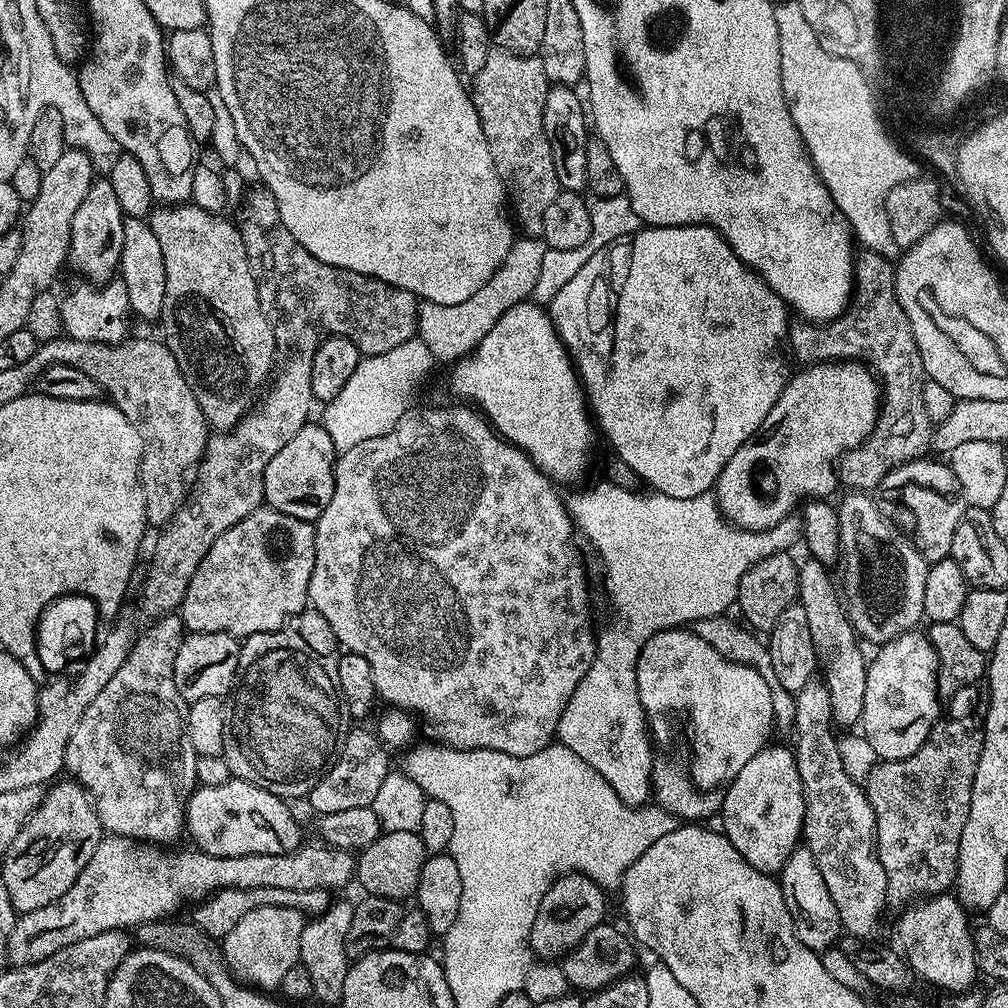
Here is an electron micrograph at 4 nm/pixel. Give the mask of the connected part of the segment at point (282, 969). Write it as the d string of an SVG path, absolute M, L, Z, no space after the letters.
M258 906L258 910L250 910L250 914L238 918L230 934L222 937L222 951L228 971L237 981L257 990L279 989L283 976L290 971L290 966L300 963L300 943L305 923L305 913L290 906Z

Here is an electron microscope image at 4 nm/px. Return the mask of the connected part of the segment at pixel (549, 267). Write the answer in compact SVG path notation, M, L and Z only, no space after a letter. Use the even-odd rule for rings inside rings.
M627 195L611 196L608 199L598 198L591 206L591 222L590 236L586 242L578 248L578 250L554 250L547 247L541 263L541 271L531 294L533 303L547 306L551 304L555 294L578 274L578 270L582 268L598 252L604 249L608 244L612 244L616 240L620 240L624 236L631 235L639 229L640 221L637 218L633 207ZM596 203L596 204L595 204Z

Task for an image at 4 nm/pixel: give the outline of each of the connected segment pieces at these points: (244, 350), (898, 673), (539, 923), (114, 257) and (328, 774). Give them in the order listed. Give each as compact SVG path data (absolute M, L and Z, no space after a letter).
M193 202L160 206L150 216L166 266L166 298L158 321L159 327L164 327L162 340L174 354L205 420L216 430L230 429L248 415L254 397L265 387L276 359L274 334L270 322L266 322L266 314L262 314L244 239L239 227L223 218L223 215L200 209Z
M913 630L879 645L875 652L876 657L868 660L866 702L860 715L862 734L880 760L910 758L942 716L942 697L936 691L936 651L923 631Z
M565 872L553 880L538 906L538 914L528 939L529 948L544 962L567 956L584 941L590 930L594 930L594 926L605 923L604 896L605 889L598 887L589 876L581 872Z
M106 178L93 179L90 190L86 190L86 198L82 198L82 206L78 206L78 214L74 214L74 222L70 222L70 240L68 242L67 267L76 272L85 272L85 277L96 282L107 282L117 275L122 254L122 226L126 217L122 206L118 206L118 197L114 194L114 186Z
M356 726L356 729L352 733L345 735L342 740L342 747L339 749L338 755L335 757L334 763L325 771L324 775L320 777L320 781L314 786L314 790L310 790L306 797L306 803L316 811L316 814L325 816L326 814L338 814L338 810L358 810L359 808L371 808L374 798L377 797L378 789L381 788L382 780L386 778L390 771L390 765L388 765L388 754L389 749L382 743L380 737L375 731L370 730L367 732L366 729L360 728L364 726Z

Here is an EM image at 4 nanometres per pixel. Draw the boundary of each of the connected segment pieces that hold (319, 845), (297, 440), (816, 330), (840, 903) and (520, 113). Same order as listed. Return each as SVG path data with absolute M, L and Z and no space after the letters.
M105 835L98 842L98 850L90 854L90 862L78 874L74 886L62 894L48 906L38 910L30 910L24 915L17 915L14 930L10 930L8 943L8 962L11 967L21 968L34 962L42 962L42 958L50 958L50 954L58 954L66 946L74 942L82 942L82 938L94 938L103 932L132 930L136 925L151 920L163 921L172 918L176 911L187 900L199 902L208 899L213 892L221 888L269 888L270 890L335 890L353 883L356 874L356 856L341 848L330 848L323 842L305 843L286 854L238 854L237 856L215 856L199 850L180 852L175 856L170 850L155 856L147 852L147 847L134 842L128 836Z
M323 423L304 424L302 430L298 430L298 434L294 434L294 438L270 458L270 466L266 466L264 475L264 504L282 514L290 514L290 518L316 521L322 510L330 506L337 459L336 447L330 442L330 434L326 434Z
M861 251L854 260L854 287L852 298L848 301L848 309L838 318L827 322L796 323L789 327L786 344L791 355L793 352L801 360L799 362L801 365L855 360L867 364L876 379L880 381L882 389L880 413L872 433L857 448L845 452L838 461L838 480L843 487L845 484L845 489L865 494L871 493L879 489L884 476L895 465L923 457L927 453L924 451L929 451L934 431L933 422L930 418L926 418L926 409L922 407L922 386L926 379L922 354L918 350L918 342L914 342L914 330L910 330L906 310L902 310L896 297L896 270L893 261L887 260L882 254Z
M813 678L810 682L806 682L806 686L802 686L800 692L795 693L796 709L794 710L794 722L790 729L792 741L790 747L792 753L796 756L796 765L798 766L798 778L802 780L802 794L804 795L804 830L802 833L802 844L810 850L810 854L814 854L814 862L818 866L818 870L822 873L822 879L826 882L826 890L830 890L830 898L834 898L834 906L838 906L838 918L840 919L841 929L847 935L865 938L875 930L880 924L880 915L884 912L884 903L890 900L888 890L888 879L885 871L882 870L882 864L876 853L876 815L870 806L868 796L864 793L863 787L854 779L850 778L850 774L846 774L846 770L842 766L842 760L838 754L838 736L832 733L834 729L834 721L832 719L832 707L830 706L830 696L828 688L824 684L823 679Z
M493 47L486 66L474 73L473 80L476 81L470 84L470 95L482 122L482 134L486 134L490 146L490 158L494 158L494 170L498 170L498 178L502 178L508 194L515 223L525 237L542 237L542 218L546 218L550 202L562 190L542 122L550 87L544 64L539 55L519 56Z

